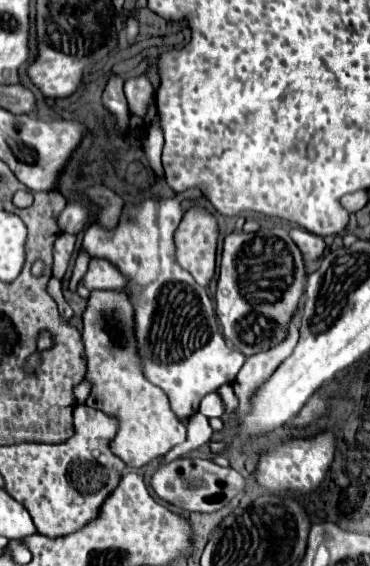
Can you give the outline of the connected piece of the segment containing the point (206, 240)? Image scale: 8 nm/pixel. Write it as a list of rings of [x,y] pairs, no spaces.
[[[192,205],[174,233],[176,261],[202,287],[208,287],[214,277],[216,241],[218,241],[216,217],[206,207]]]

